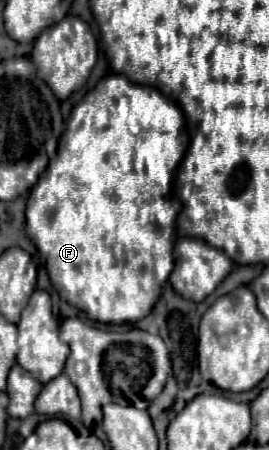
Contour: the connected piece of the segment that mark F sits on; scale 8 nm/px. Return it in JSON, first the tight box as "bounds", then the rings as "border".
{"bounds":[26,74,184,324],"border":[[[120,74],[106,76],[78,106],[74,106],[54,160],[50,160],[46,172],[42,172],[40,180],[30,190],[26,208],[28,238],[44,256],[48,276],[60,292],[60,298],[86,312],[90,320],[124,324],[146,318],[162,292],[162,284],[167,282],[174,268],[173,220],[176,220],[182,204],[172,194],[172,182],[174,172],[184,158],[182,128],[182,110],[160,90],[146,84],[134,84]]]}

